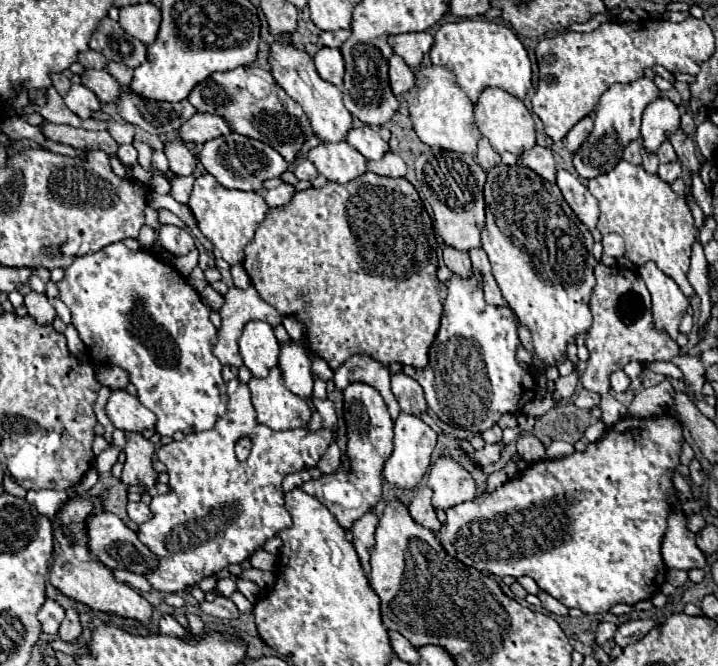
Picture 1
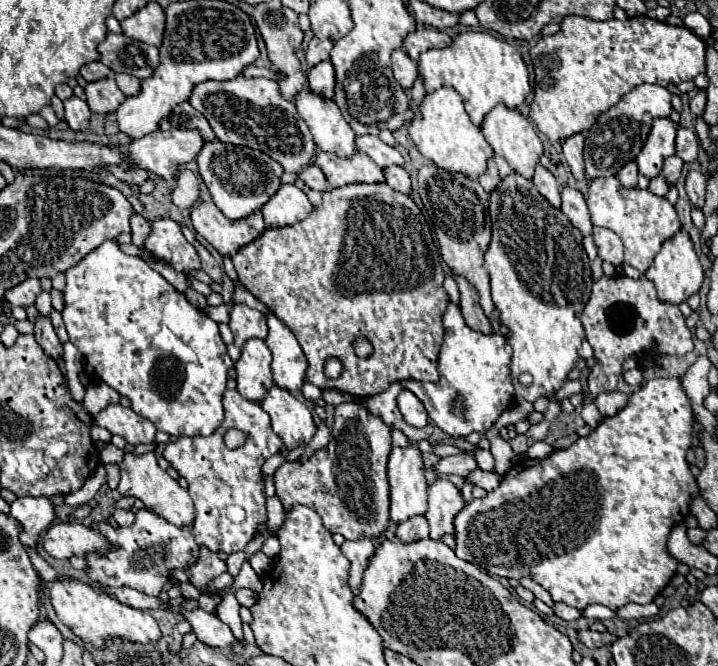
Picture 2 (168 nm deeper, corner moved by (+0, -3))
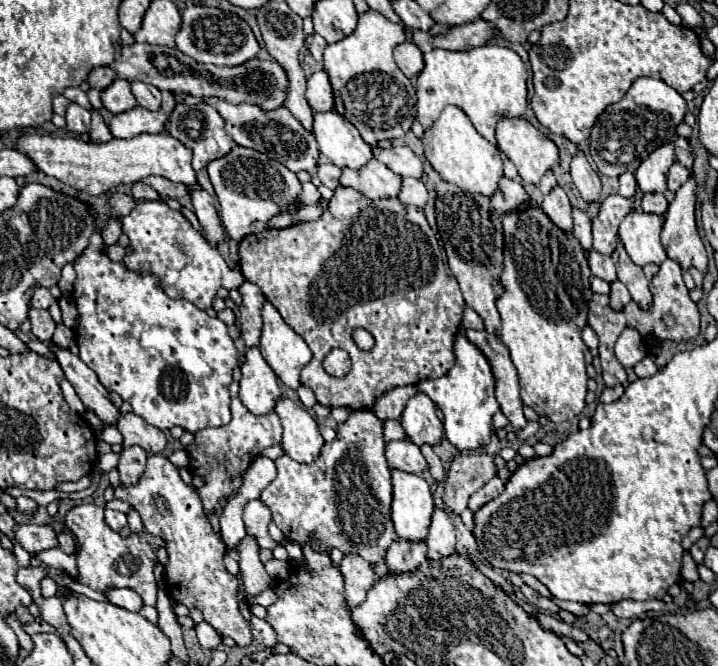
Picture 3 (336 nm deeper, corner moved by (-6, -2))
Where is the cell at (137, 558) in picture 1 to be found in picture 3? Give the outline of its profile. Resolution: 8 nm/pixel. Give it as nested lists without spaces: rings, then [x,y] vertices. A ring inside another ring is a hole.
[[[15,523],[13,527],[15,543],[21,545],[27,553],[37,553],[43,549],[59,547],[57,533],[49,525],[31,525],[31,523]]]

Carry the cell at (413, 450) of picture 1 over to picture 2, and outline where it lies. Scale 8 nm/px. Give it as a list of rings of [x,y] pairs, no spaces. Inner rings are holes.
[[[409,440],[409,446],[395,446],[389,456],[389,486],[391,486],[391,520],[397,524],[427,512],[427,482],[425,464],[419,444]]]

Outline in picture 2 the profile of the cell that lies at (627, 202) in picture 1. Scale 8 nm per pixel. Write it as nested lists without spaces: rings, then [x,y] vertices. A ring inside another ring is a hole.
[[[617,176],[591,180],[587,204],[589,204],[595,226],[609,228],[621,236],[621,240],[625,244],[625,264],[637,268],[639,272],[649,268],[651,260],[661,250],[661,246],[667,240],[671,240],[683,226],[675,206],[669,204],[667,198],[655,196],[653,192],[641,190],[637,186],[625,188],[625,186],[621,186]]]

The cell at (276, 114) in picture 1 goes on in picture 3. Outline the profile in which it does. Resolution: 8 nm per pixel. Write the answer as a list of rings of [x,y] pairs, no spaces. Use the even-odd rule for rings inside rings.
[[[193,97],[185,99],[185,103],[189,103],[189,105],[201,103],[201,101],[213,105],[219,111],[219,115],[225,119],[225,129],[229,131],[229,137],[237,145],[265,153],[267,157],[283,163],[287,169],[291,169],[295,173],[313,171],[317,167],[319,149],[317,149],[315,135],[305,131],[301,127],[301,123],[297,123],[297,119],[293,119],[293,115],[289,113],[287,107],[279,107],[277,111],[261,111],[259,107],[253,107],[249,103],[231,105],[231,103],[221,103],[221,99],[193,99]]]

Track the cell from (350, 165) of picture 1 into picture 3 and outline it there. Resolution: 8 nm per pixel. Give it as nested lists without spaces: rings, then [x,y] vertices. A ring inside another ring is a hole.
[[[371,159],[361,171],[343,169],[341,185],[357,189],[367,199],[389,199],[399,195],[401,177],[377,159]]]

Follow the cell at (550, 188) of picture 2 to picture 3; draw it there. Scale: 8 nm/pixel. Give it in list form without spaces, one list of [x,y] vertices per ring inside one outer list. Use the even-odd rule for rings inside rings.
[[[555,187],[549,195],[545,195],[541,203],[543,213],[565,233],[573,231],[573,217],[571,217],[571,203],[567,199],[567,193],[561,187]]]

